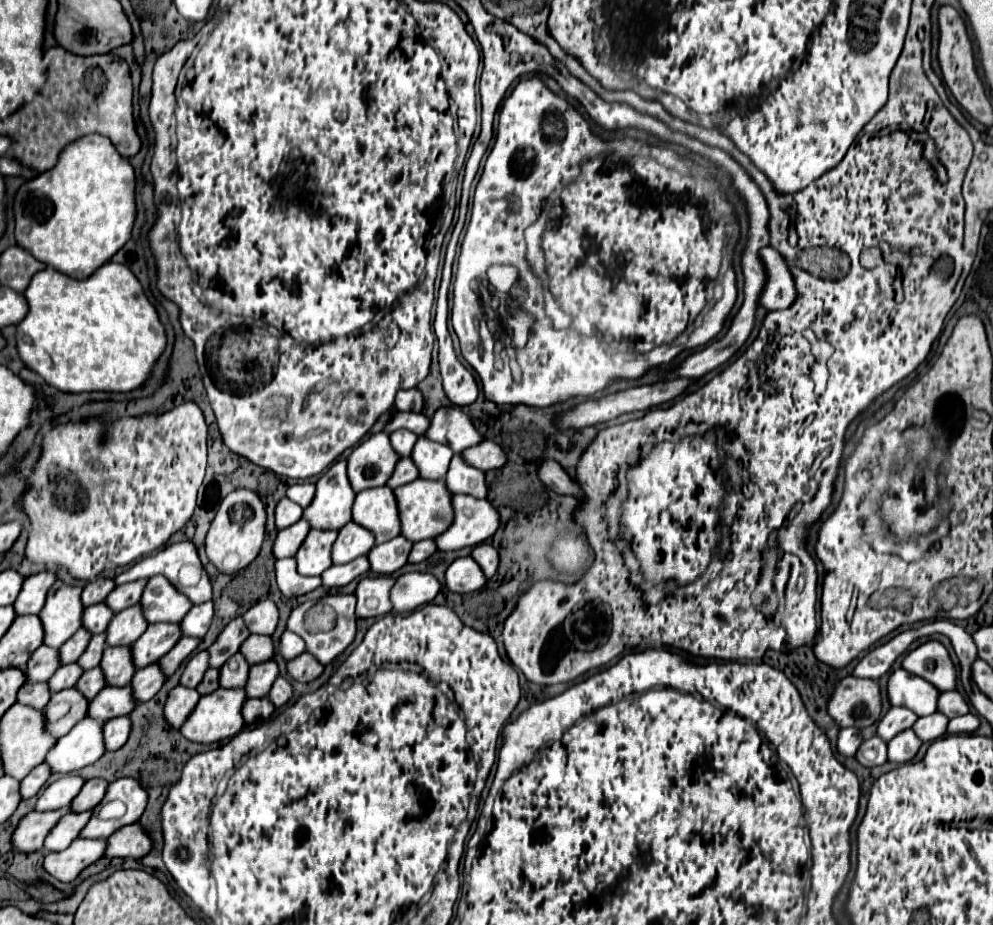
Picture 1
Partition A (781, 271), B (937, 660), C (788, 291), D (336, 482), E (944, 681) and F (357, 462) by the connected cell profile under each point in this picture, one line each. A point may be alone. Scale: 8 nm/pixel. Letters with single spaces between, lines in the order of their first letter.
A C
B E
D
F

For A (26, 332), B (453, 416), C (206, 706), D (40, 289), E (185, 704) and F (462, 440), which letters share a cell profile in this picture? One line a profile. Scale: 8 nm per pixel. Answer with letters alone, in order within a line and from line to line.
A D
B F
C
E

